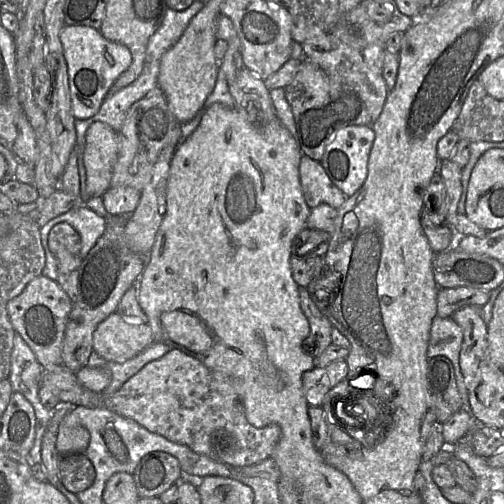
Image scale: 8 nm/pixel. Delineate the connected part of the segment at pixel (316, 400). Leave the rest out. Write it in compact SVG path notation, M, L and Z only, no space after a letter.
M336 360L325 366L316 365L302 375L303 394L309 406L321 407L324 396L345 379L348 365L345 360Z

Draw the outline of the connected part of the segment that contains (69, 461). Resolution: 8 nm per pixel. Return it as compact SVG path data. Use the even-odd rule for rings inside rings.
M84 454L60 456L60 483L71 493L78 494L88 489L95 480L93 464Z

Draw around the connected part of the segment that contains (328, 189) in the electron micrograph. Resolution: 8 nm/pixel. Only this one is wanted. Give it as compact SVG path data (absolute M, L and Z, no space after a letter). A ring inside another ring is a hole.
M302 156L299 177L306 203L312 209L326 203L339 208L347 197L329 178L320 161Z

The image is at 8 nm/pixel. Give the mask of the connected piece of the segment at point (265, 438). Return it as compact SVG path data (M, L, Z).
M171 348L160 359L147 363L139 372L128 379L114 394L104 397L83 387L76 373L63 364L44 372L41 383L56 393L62 404L87 408L106 407L116 414L137 422L148 431L161 435L172 442L183 444L192 451L233 467L252 466L271 457L281 437L281 428L270 424L263 428L252 426L246 419L242 402L232 381L223 373L206 367L196 358L180 349Z

